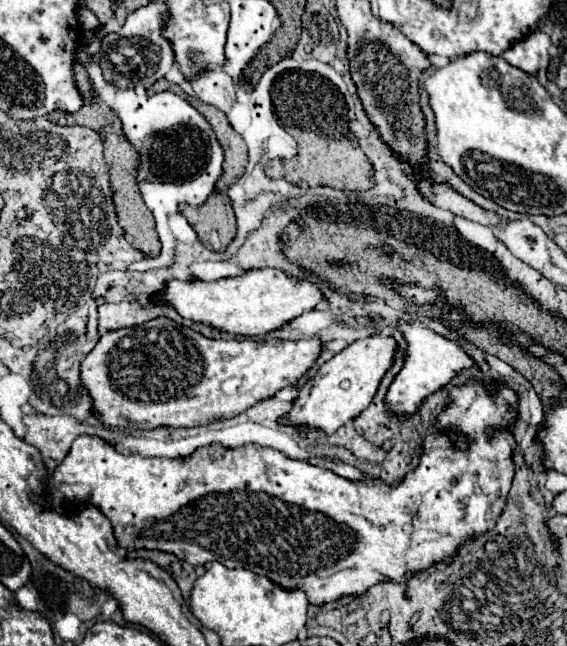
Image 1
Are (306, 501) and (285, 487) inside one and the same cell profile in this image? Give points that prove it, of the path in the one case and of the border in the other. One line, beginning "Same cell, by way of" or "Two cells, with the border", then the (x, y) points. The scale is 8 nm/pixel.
Same cell, by way of (310, 498)

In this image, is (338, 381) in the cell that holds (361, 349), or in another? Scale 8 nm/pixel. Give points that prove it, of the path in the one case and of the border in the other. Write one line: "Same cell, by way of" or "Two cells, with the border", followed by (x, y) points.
Same cell, by way of (336, 372)

